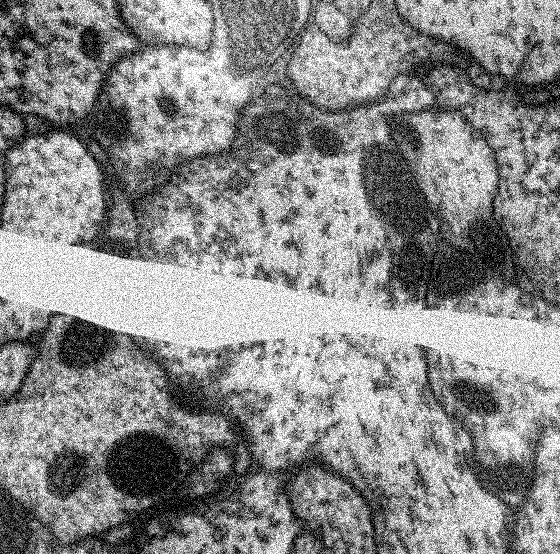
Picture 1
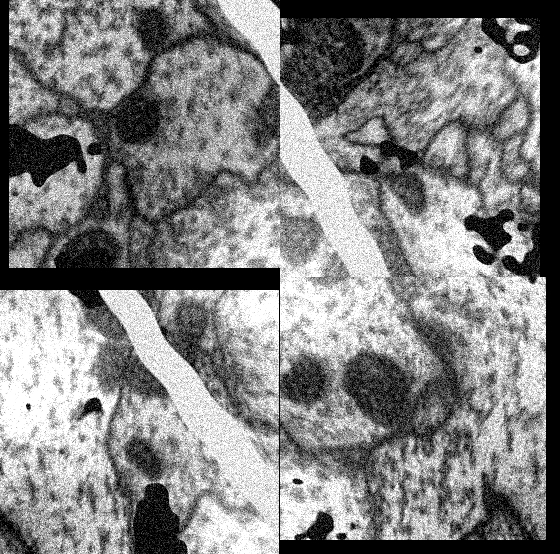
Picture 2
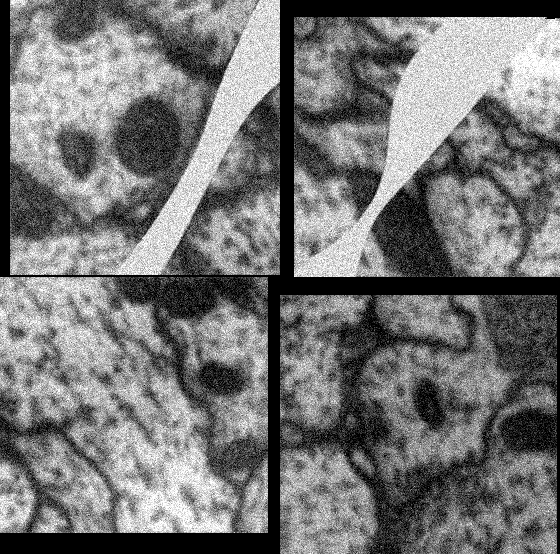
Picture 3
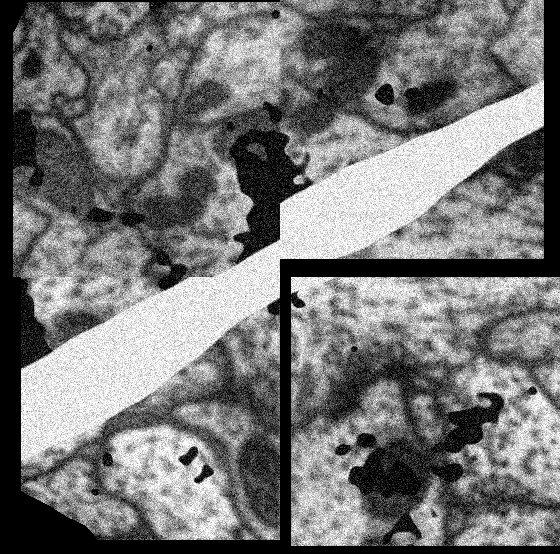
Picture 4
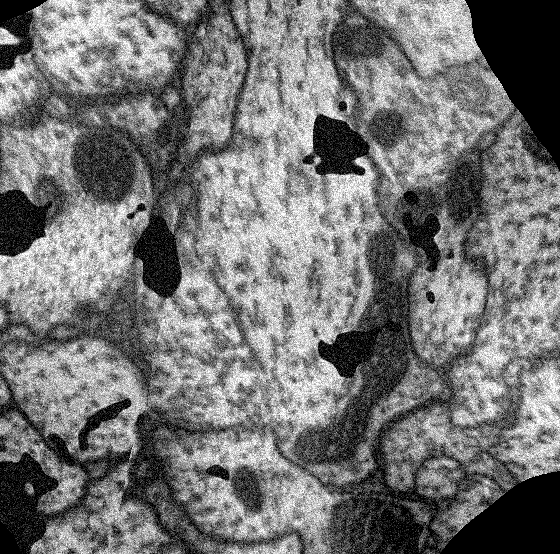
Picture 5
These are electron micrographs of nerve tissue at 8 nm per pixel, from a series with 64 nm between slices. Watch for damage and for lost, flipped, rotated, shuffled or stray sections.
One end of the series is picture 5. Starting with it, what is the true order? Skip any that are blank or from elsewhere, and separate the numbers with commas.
5, 3, 1, 4, 2

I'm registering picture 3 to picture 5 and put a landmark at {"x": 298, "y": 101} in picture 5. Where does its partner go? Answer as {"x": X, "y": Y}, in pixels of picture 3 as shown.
{"x": 145, "y": 431}

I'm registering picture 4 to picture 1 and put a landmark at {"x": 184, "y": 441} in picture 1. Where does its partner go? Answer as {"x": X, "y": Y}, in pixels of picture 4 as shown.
{"x": 386, "y": 431}

